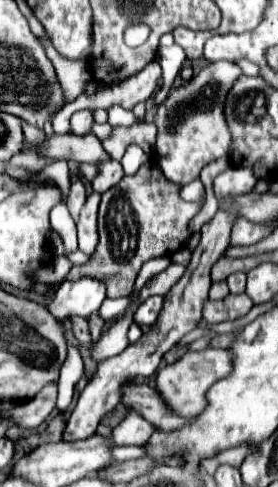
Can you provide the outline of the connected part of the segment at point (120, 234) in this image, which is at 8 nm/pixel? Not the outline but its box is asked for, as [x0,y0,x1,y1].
[65,161,202,297]

